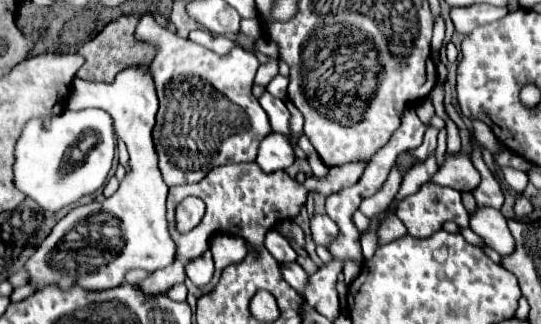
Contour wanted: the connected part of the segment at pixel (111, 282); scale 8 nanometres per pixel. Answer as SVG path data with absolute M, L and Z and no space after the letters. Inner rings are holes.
M129 68L117 74L113 84L99 84L99 82L89 82L81 78L73 78L71 86L73 94L69 100L71 110L79 108L103 108L109 112L117 124L117 132L121 140L127 146L129 152L129 172L121 180L119 190L101 202L89 202L85 206L79 206L71 210L65 218L61 218L51 234L45 238L41 246L33 252L33 256L25 262L25 270L29 274L29 284L35 290L41 290L45 286L59 286L61 290L67 290L69 286L81 286L85 290L109 290L117 288L125 282L125 276L131 270L137 268L163 268L173 262L175 246L173 240L167 234L167 220L165 220L165 198L167 198L167 184L163 182L161 170L159 170L159 158L157 150L153 144L153 126L155 126L155 114L157 114L157 94L153 90L153 80L149 70L143 68Z

